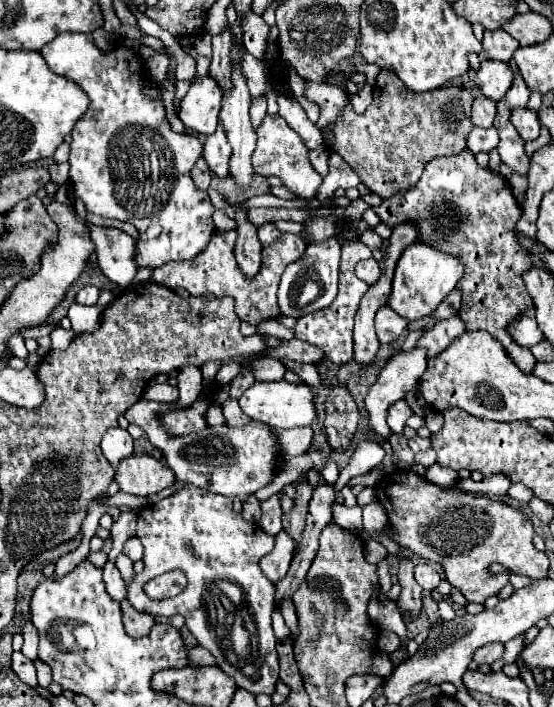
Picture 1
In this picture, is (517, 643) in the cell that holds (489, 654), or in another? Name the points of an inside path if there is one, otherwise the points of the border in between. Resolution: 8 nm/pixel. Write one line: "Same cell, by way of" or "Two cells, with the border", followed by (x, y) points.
Two cells, with the border (491, 665), (493, 665), (497, 660), (499, 660), (499, 658), (501, 658), (501, 656), (503, 655), (504, 645)

